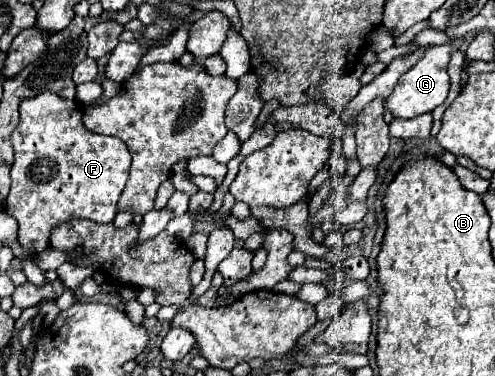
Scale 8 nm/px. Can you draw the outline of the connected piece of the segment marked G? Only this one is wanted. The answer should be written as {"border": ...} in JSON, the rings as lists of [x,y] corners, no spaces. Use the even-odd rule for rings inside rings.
{"border":[[[435,45],[431,49],[427,49],[427,53],[423,55],[423,59],[419,59],[395,85],[391,97],[385,101],[385,107],[393,113],[393,117],[403,117],[403,119],[411,119],[423,113],[433,111],[437,105],[441,105],[447,99],[451,81],[447,75],[447,63],[449,63],[449,53],[451,53],[453,45]]]}

